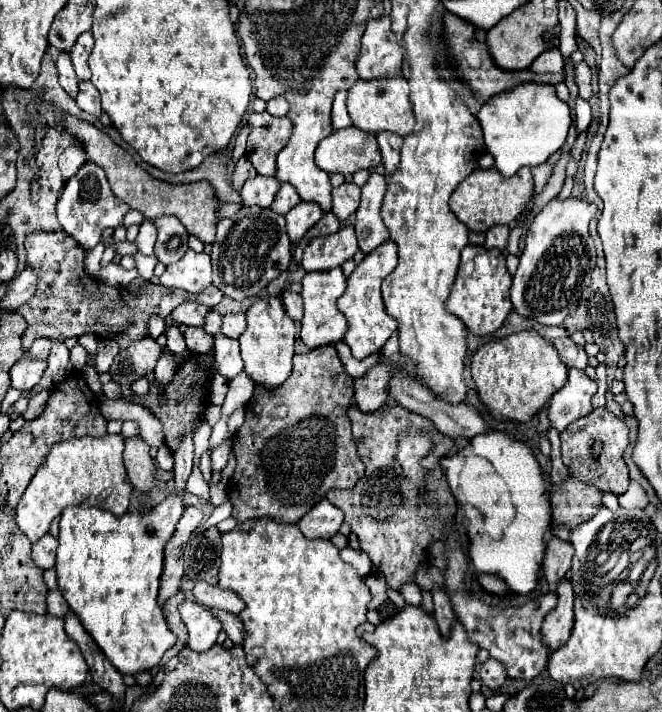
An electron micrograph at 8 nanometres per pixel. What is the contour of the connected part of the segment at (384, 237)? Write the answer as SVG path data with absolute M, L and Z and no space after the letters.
M371 174L367 184L361 188L361 206L357 210L355 234L363 254L373 252L377 246L389 240L389 232L381 220L381 204L387 190L383 174Z

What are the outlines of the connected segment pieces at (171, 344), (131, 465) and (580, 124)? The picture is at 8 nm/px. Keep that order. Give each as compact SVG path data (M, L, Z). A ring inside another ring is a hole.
M177 326L167 328L165 334L167 334L167 348L169 348L173 354L181 354L183 350L187 350L187 346L185 346L185 338L183 338L183 334L179 332Z
M139 436L127 438L123 460L131 486L139 492L149 492L155 486L155 476L157 476L157 468L149 456L149 446Z
M577 98L575 120L577 120L577 134L581 134L591 122L591 108L589 108L589 102L583 100L583 98Z

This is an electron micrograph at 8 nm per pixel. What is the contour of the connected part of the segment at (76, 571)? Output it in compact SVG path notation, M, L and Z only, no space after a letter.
M203 420L187 424L187 432L179 444L181 448L173 454L175 464L181 464L181 472L175 468L175 488L155 510L117 518L111 512L79 504L67 506L61 514L55 562L57 586L71 612L77 614L83 628L121 674L133 676L155 668L163 654L177 642L157 602L157 590L163 572L163 546L173 536L185 510L181 494L193 468L193 436L201 424Z

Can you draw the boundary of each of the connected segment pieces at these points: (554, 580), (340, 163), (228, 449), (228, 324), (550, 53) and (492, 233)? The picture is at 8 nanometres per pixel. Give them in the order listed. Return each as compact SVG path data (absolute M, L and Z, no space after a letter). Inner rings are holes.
M553 536L547 546L545 562L543 562L543 574L549 584L549 592L557 592L557 584L559 580L563 580L563 576L571 568L571 560L573 560L571 544Z
M355 126L335 130L323 138L315 150L315 162L321 170L333 174L355 174L357 170L369 170L381 164L381 152L377 148L375 134L361 132Z
M223 443L215 448L211 454L211 467L213 472L221 472L227 466L230 453L232 452L232 444Z
M237 312L237 314L223 316L221 332L223 332L227 338L239 338L241 332L243 332L243 328L245 328L245 312Z
M551 48L547 52L543 52L531 66L529 70L543 74L543 72L563 72L563 58L561 52L557 48Z
M493 226L485 236L485 248L497 248L497 250L505 250L507 248L507 242L509 242L509 232L511 228L509 226Z

